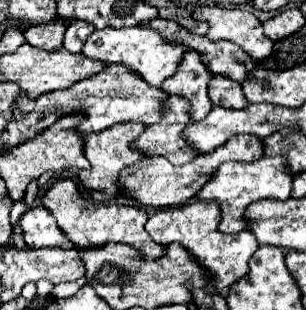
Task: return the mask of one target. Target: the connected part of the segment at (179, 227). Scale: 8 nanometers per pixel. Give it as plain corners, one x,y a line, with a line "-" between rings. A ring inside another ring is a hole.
196,199
186,205
164,207
156,211
148,219
146,231
160,245
170,245
178,241
196,259
196,263
210,275
212,281
210,289
214,293
222,293
224,289
228,289
228,285
232,285
232,281
240,279
248,271
248,259
258,249
258,241
248,231
240,231
236,235
220,233
218,223
220,223
220,207
216,205
216,201

